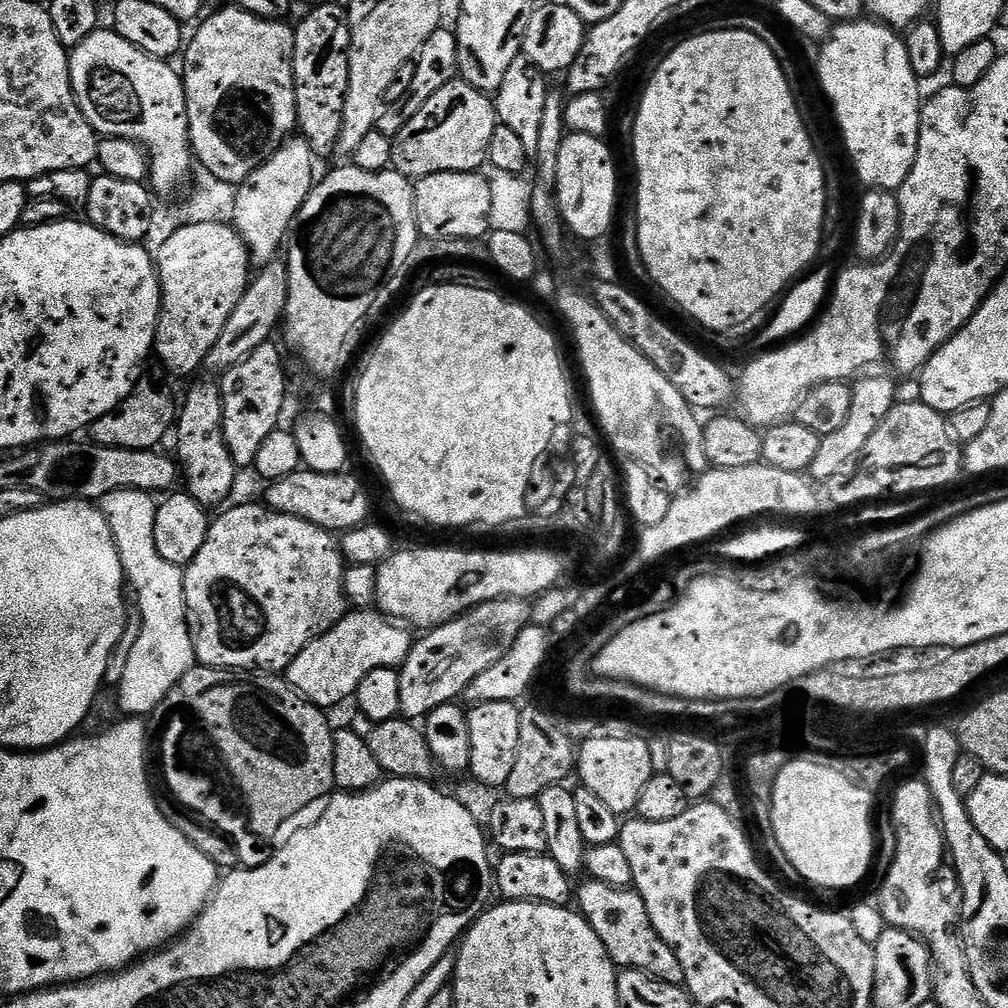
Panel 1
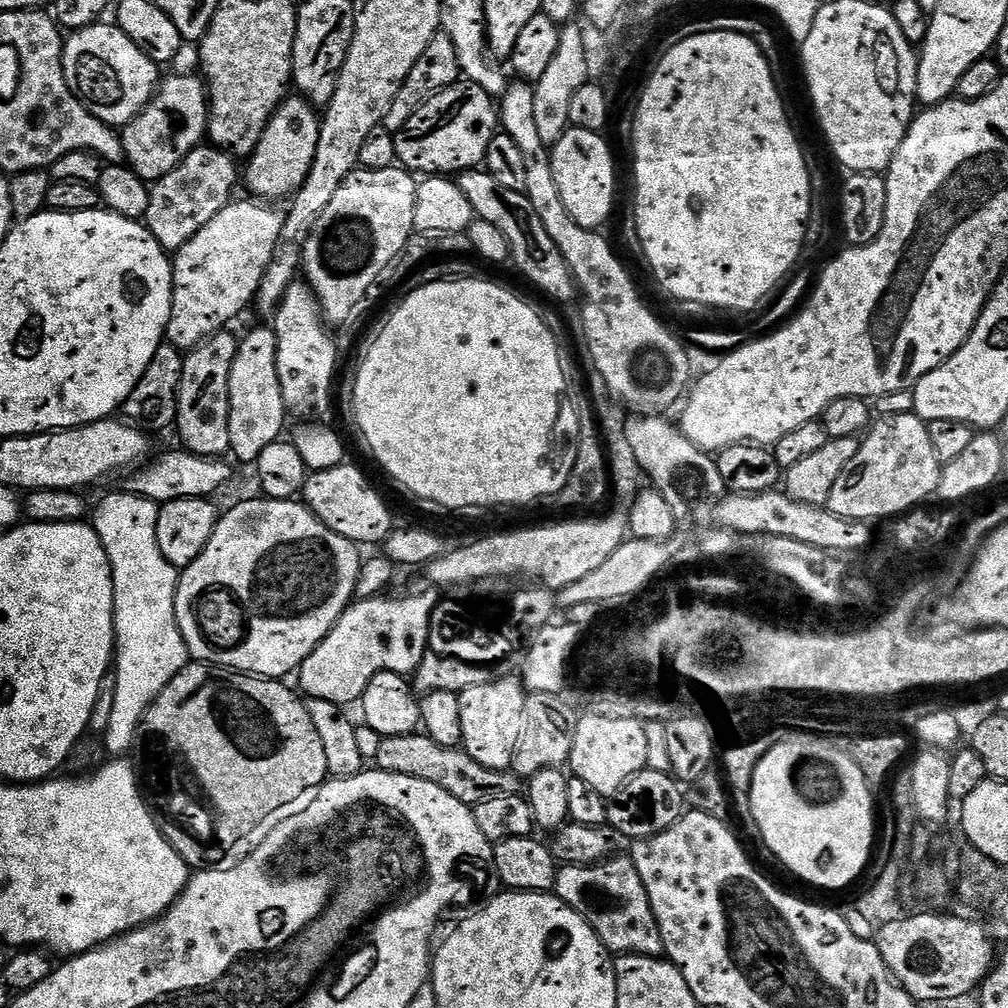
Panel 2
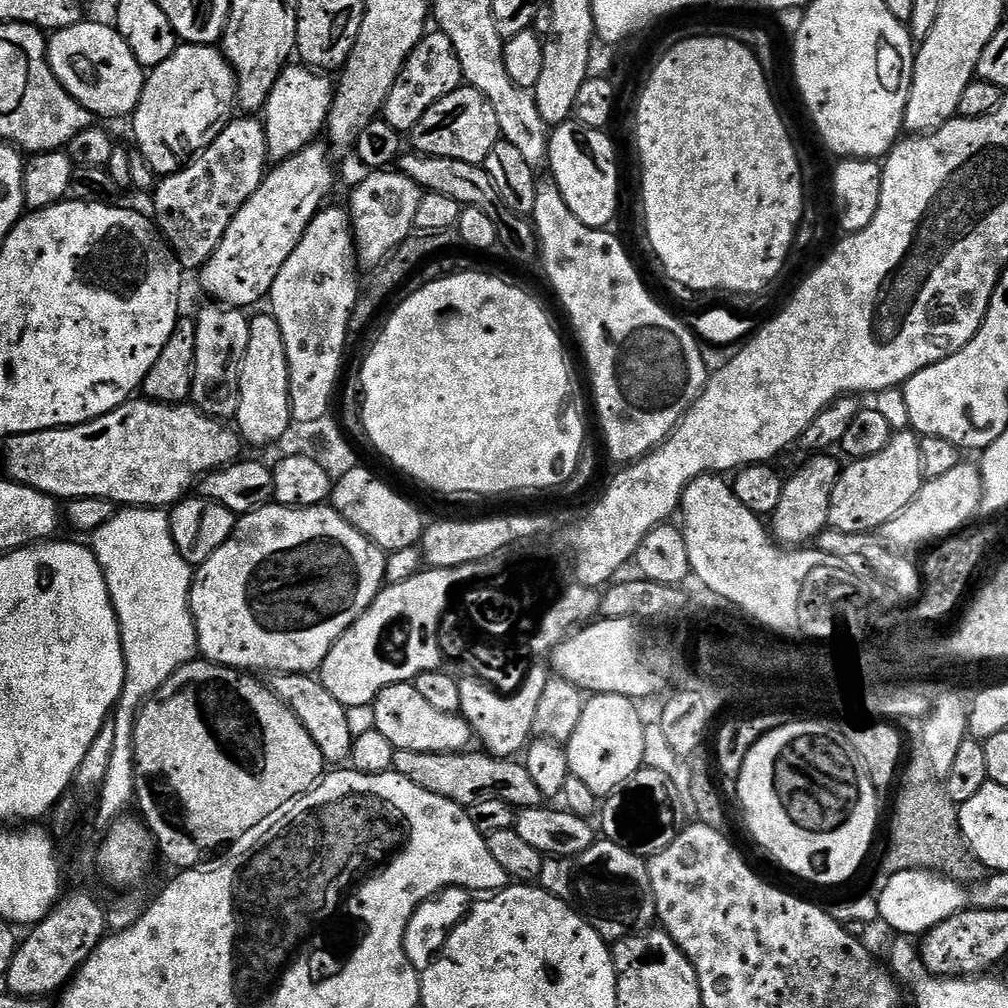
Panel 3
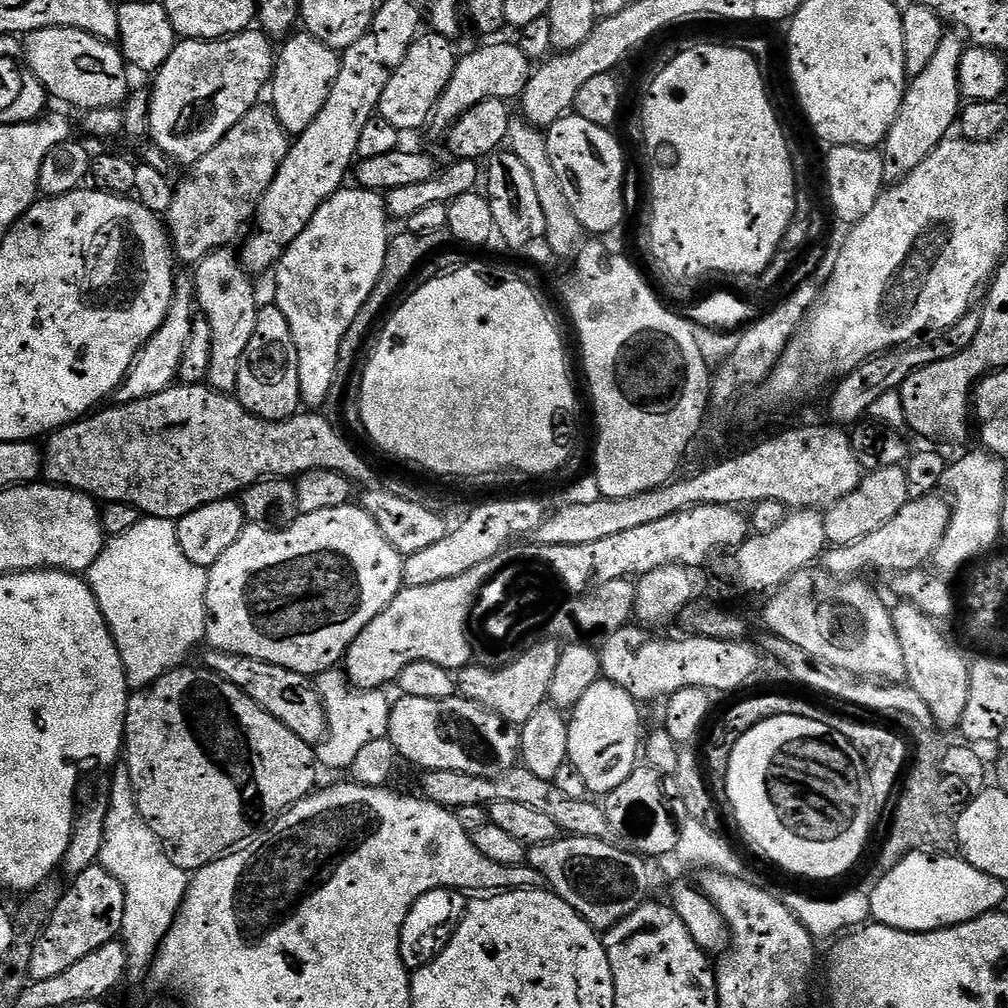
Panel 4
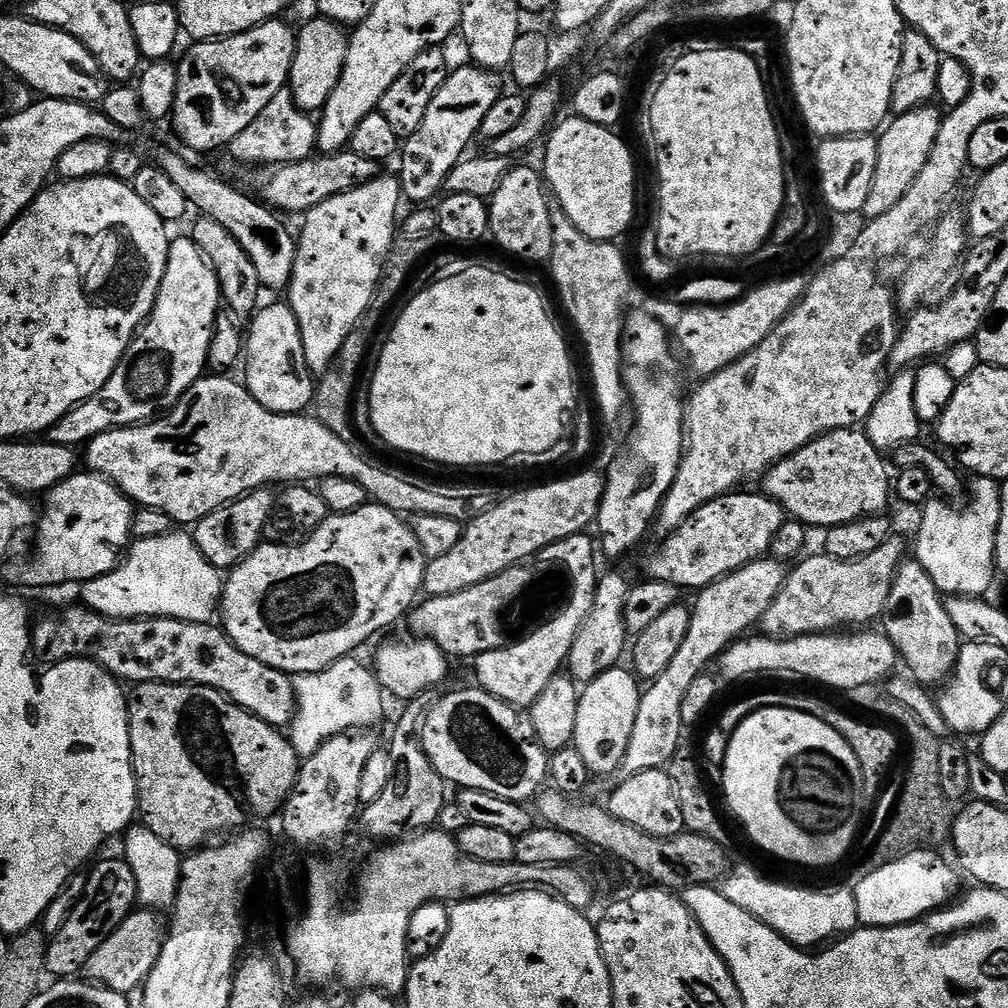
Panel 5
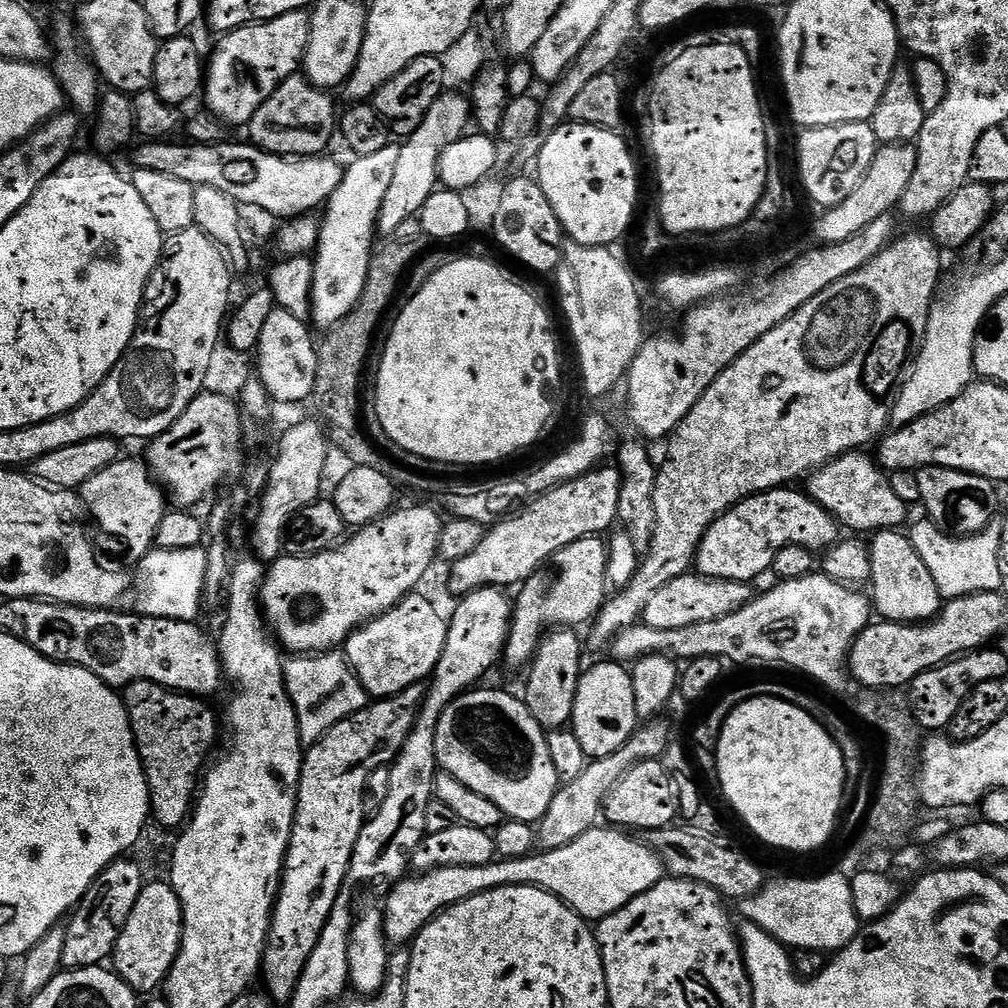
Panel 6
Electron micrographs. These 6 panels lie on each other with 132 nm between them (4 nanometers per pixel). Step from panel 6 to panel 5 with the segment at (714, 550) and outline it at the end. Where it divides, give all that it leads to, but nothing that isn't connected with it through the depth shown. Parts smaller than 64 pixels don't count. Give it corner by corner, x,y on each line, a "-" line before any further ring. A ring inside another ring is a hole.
733,490
726,496
716,496
698,510
690,513
686,522
682,522
682,526
678,526
661,539
664,541
649,562
647,575
653,580
673,584
681,590
687,590
687,588
699,590
710,586
715,580
738,571
742,566
767,557
774,542
774,534
778,534
778,530
786,519
784,507
759,491
756,491
757,493
744,491

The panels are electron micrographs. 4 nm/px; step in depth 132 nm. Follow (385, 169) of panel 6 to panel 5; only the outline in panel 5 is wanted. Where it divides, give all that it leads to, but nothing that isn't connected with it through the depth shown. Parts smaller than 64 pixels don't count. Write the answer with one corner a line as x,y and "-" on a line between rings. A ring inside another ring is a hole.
381,174
346,194
326,198
326,202
314,206
303,217
304,225
300,232
298,228
294,270
286,289
286,303
294,310
294,318
298,318
302,350
306,350
306,366
313,374
324,373
336,360
336,355
342,350
342,342
346,342
352,327
372,305
372,295
384,269
384,258
398,236
396,207
399,204
402,204
399,179
395,175

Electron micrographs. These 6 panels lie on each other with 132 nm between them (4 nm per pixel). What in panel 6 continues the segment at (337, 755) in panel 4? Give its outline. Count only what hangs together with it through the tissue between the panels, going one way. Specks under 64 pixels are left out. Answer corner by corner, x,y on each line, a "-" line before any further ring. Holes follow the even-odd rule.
339,651
323,654
296,654
284,662
284,685
300,727
300,742
305,746
318,743
338,722
361,712
370,703
366,689
360,684
347,659

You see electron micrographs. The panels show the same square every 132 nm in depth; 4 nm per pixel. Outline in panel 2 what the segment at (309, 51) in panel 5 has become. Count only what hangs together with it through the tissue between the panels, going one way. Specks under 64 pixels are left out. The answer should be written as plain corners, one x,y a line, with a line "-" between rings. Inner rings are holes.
289,95
270,118
262,138
252,155
247,157
248,188
253,197
264,202
280,202
283,196
295,197
296,191
306,182
310,166
314,162
314,150
318,150
321,117
303,96

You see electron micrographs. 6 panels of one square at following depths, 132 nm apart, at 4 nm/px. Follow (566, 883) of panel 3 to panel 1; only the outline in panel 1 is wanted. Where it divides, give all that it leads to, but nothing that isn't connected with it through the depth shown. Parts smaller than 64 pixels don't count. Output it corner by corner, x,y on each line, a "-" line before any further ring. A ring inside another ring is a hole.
591,878
575,889
574,900
578,911
588,925
602,938
602,946
606,946
606,954
610,954
613,964
620,970
645,972
656,980
667,984
683,985
682,962
670,950
670,946
654,930
650,918
646,914
646,902
632,888
611,888

